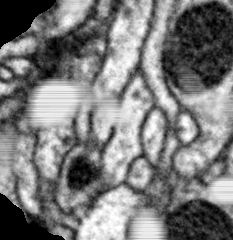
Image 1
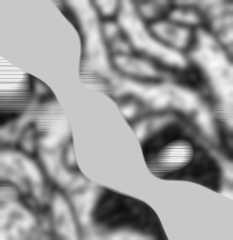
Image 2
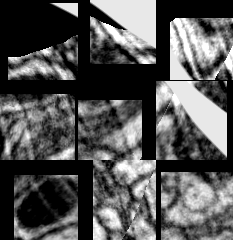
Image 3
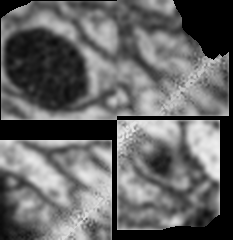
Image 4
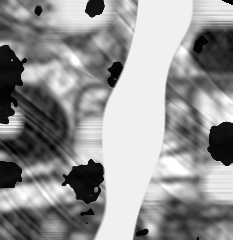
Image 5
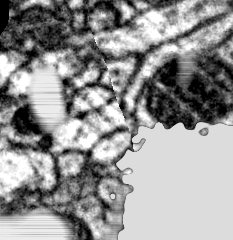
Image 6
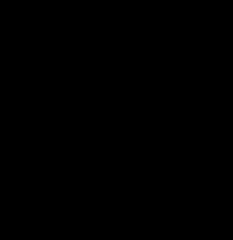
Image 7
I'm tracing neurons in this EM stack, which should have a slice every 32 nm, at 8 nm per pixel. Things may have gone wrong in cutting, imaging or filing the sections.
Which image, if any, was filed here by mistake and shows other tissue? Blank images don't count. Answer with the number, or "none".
none

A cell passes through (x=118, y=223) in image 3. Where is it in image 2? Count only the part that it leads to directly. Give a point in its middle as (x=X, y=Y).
(x=115, y=38)

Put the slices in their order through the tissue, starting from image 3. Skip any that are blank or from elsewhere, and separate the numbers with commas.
3, 5, 6, 1, 4, 2

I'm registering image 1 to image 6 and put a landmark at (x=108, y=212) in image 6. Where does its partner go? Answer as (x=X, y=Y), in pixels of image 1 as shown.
(x=203, y=175)

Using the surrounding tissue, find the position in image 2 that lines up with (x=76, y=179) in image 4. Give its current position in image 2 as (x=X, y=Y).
(x=188, y=57)

